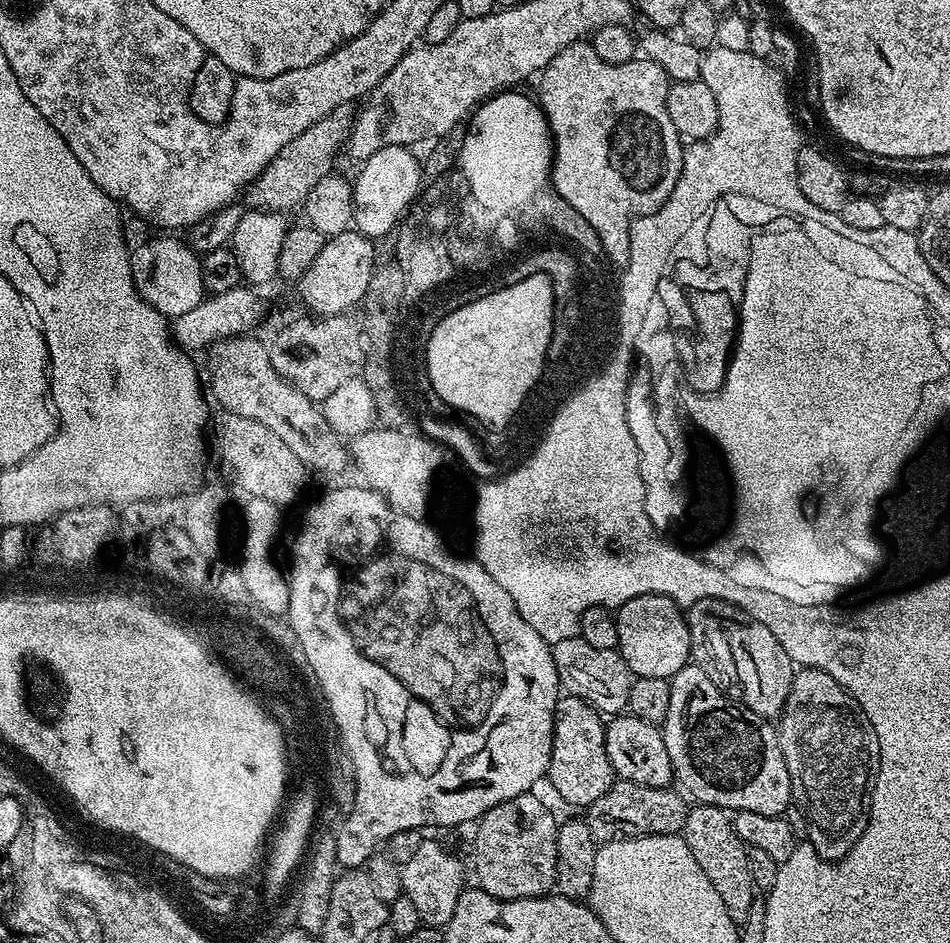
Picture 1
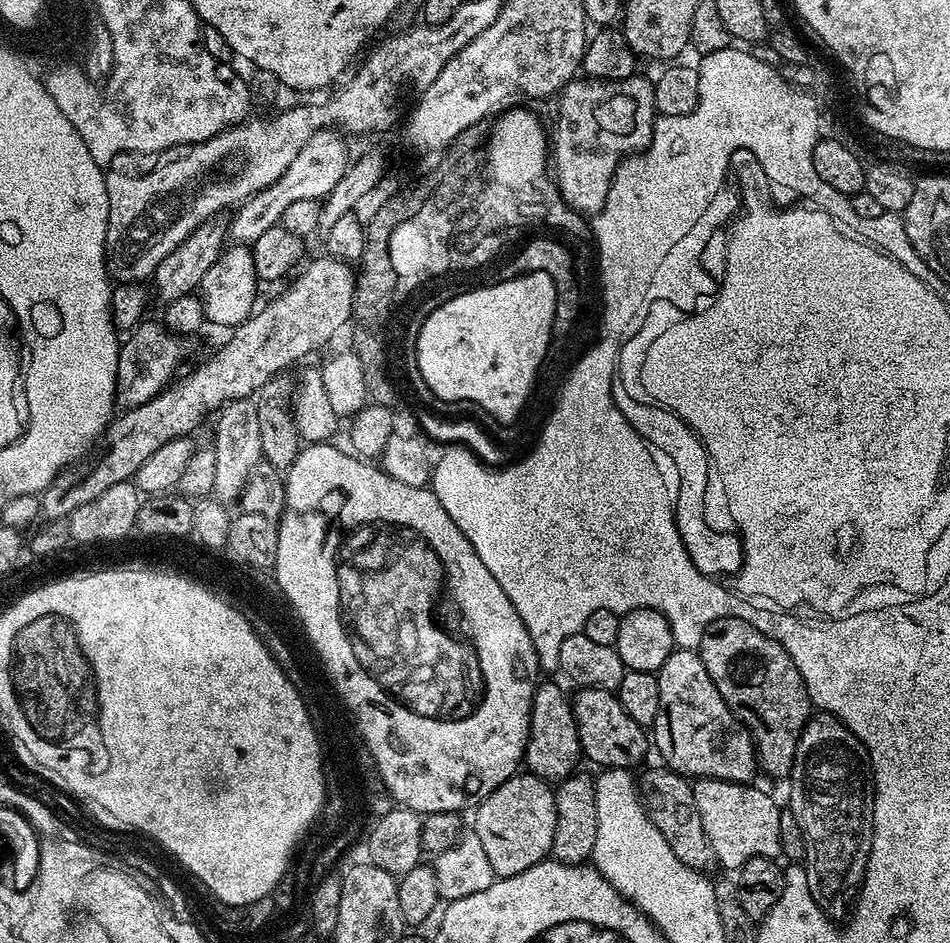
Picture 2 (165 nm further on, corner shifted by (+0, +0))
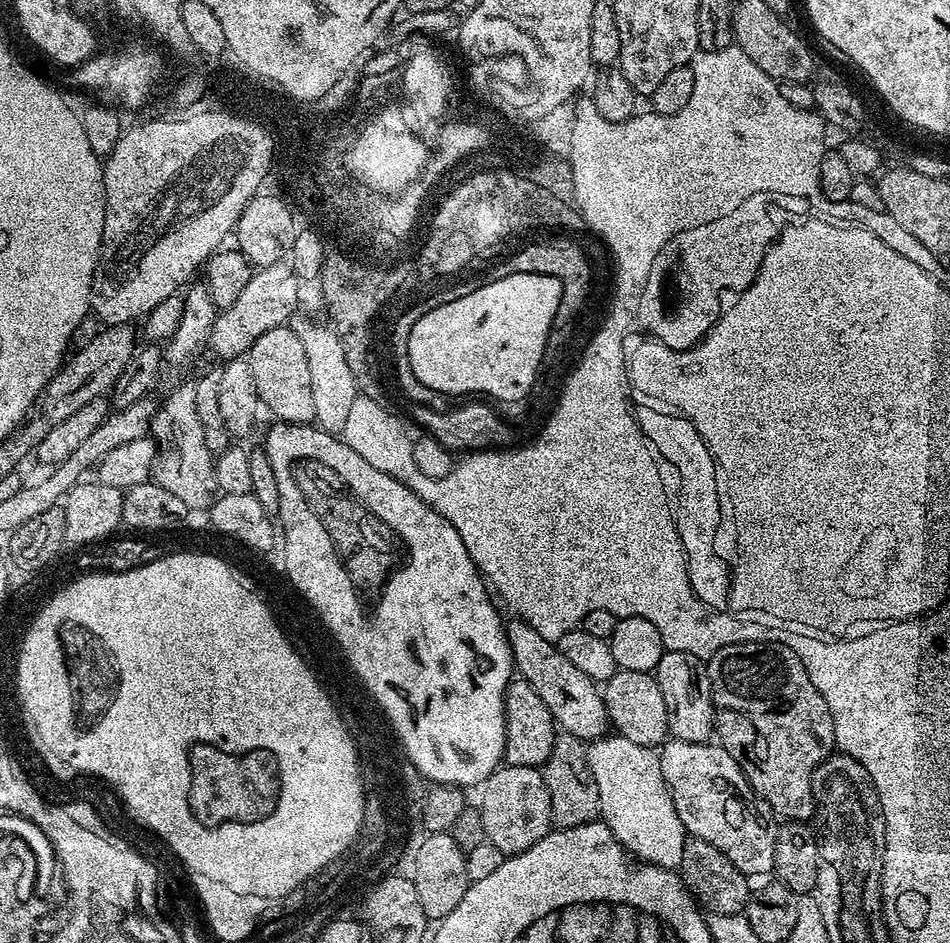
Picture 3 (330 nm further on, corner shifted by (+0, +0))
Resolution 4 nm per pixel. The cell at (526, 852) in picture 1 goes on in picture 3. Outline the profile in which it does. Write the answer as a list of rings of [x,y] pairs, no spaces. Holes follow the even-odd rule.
[[[504,764],[483,781],[484,797],[478,801],[487,843],[498,846],[504,857],[530,850],[553,827],[550,790],[540,768]]]

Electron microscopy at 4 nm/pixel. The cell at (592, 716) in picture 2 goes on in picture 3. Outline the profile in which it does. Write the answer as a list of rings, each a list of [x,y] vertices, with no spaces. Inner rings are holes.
[[[512,618],[511,621],[509,619],[506,624],[506,631],[508,645],[512,648],[515,671],[528,681],[529,686],[538,694],[538,698],[542,698],[542,702],[546,702],[552,719],[556,721],[557,725],[565,733],[577,736],[585,742],[599,740],[601,736],[605,735],[610,728],[608,711],[604,705],[601,689],[597,687],[594,681],[586,674],[582,674],[582,670],[578,670],[578,666],[574,666],[574,662],[570,662],[570,658],[563,656],[559,647],[554,646],[553,641],[544,640],[542,634],[538,634],[538,630],[531,628],[527,620]]]

